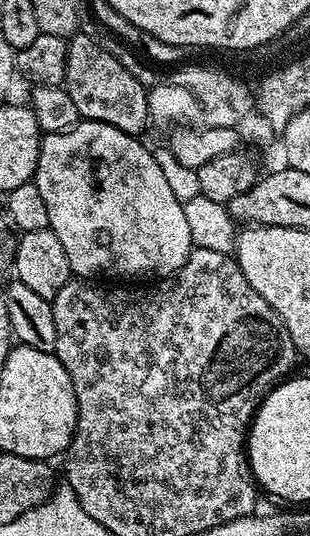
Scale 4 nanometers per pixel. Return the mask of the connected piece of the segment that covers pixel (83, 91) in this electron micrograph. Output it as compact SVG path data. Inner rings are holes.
M75 34L69 37L66 45L66 72L64 87L72 97L79 117L82 120L104 122L116 126L124 134L138 138L143 134L150 119L150 97L147 85L136 82L124 66L112 54L108 54L105 43L93 40L90 36Z

